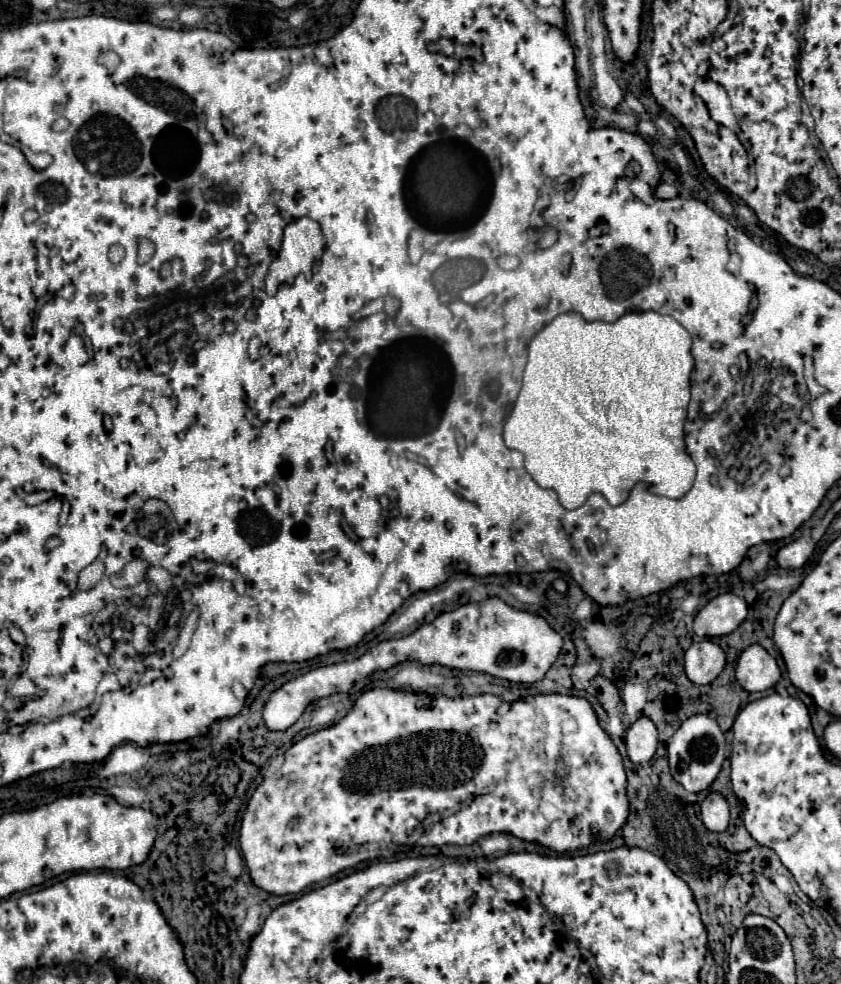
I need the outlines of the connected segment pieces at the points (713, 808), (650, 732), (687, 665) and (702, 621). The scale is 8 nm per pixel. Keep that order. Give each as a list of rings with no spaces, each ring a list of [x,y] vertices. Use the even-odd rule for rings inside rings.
[[[710,793],[702,805],[702,821],[706,825],[708,831],[726,831],[728,829],[728,821],[730,821],[730,811],[728,811],[728,803],[720,793]]]
[[[640,717],[626,733],[626,753],[632,763],[646,763],[658,747],[656,725],[648,717]]]
[[[714,641],[692,643],[684,655],[684,671],[696,685],[712,683],[724,669],[724,651]]]
[[[734,593],[714,597],[694,619],[694,633],[700,637],[730,635],[746,619],[746,601]]]

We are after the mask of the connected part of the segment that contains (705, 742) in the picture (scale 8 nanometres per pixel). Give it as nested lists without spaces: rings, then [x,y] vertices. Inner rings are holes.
[[[692,715],[688,717],[680,729],[668,741],[668,759],[670,759],[670,773],[672,777],[690,793],[706,791],[712,781],[718,777],[718,771],[724,761],[724,733],[720,731],[718,723],[708,715]]]

